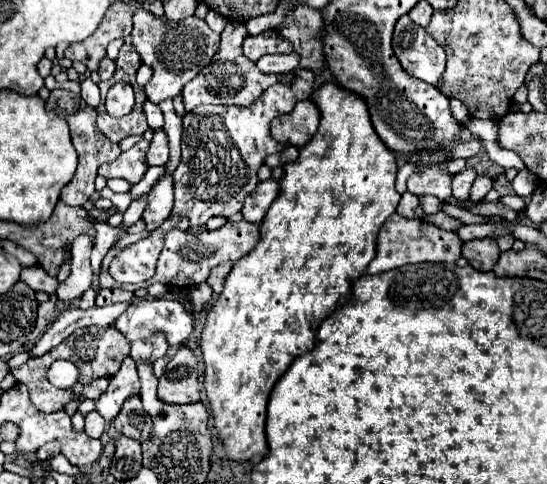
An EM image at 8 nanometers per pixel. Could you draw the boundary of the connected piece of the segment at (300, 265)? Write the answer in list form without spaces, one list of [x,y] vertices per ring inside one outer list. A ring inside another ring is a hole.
[[[326,82],[322,84],[312,96],[310,100],[318,106],[320,110],[320,128],[318,132],[300,148],[300,156],[296,162],[290,162],[284,166],[284,174],[280,178],[280,194],[278,198],[272,202],[272,206],[268,208],[262,224],[260,224],[260,242],[258,246],[254,246],[254,250],[250,250],[248,256],[240,258],[234,268],[230,270],[230,274],[224,280],[224,290],[220,292],[218,300],[214,302],[214,306],[208,312],[208,322],[202,330],[202,358],[204,358],[204,388],[208,392],[208,400],[212,406],[212,414],[214,414],[214,424],[216,430],[220,432],[220,438],[224,440],[226,452],[232,460],[252,460],[254,454],[264,456],[268,452],[266,448],[266,434],[264,434],[264,424],[266,424],[266,404],[268,404],[268,396],[276,384],[276,380],[290,368],[290,364],[294,362],[294,358],[298,358],[300,354],[306,354],[314,348],[316,342],[316,330],[320,326],[320,322],[332,312],[336,310],[336,306],[340,306],[342,302],[348,300],[348,296],[352,294],[352,282],[356,278],[360,278],[366,272],[366,266],[372,262],[372,258],[376,256],[376,234],[380,230],[380,226],[386,222],[388,216],[392,216],[396,212],[396,206],[400,202],[400,194],[394,188],[394,180],[396,180],[396,170],[398,170],[398,160],[396,156],[386,148],[386,144],[380,140],[380,136],[376,134],[370,114],[368,114],[368,106],[364,102],[362,96],[342,88],[336,82]]]

